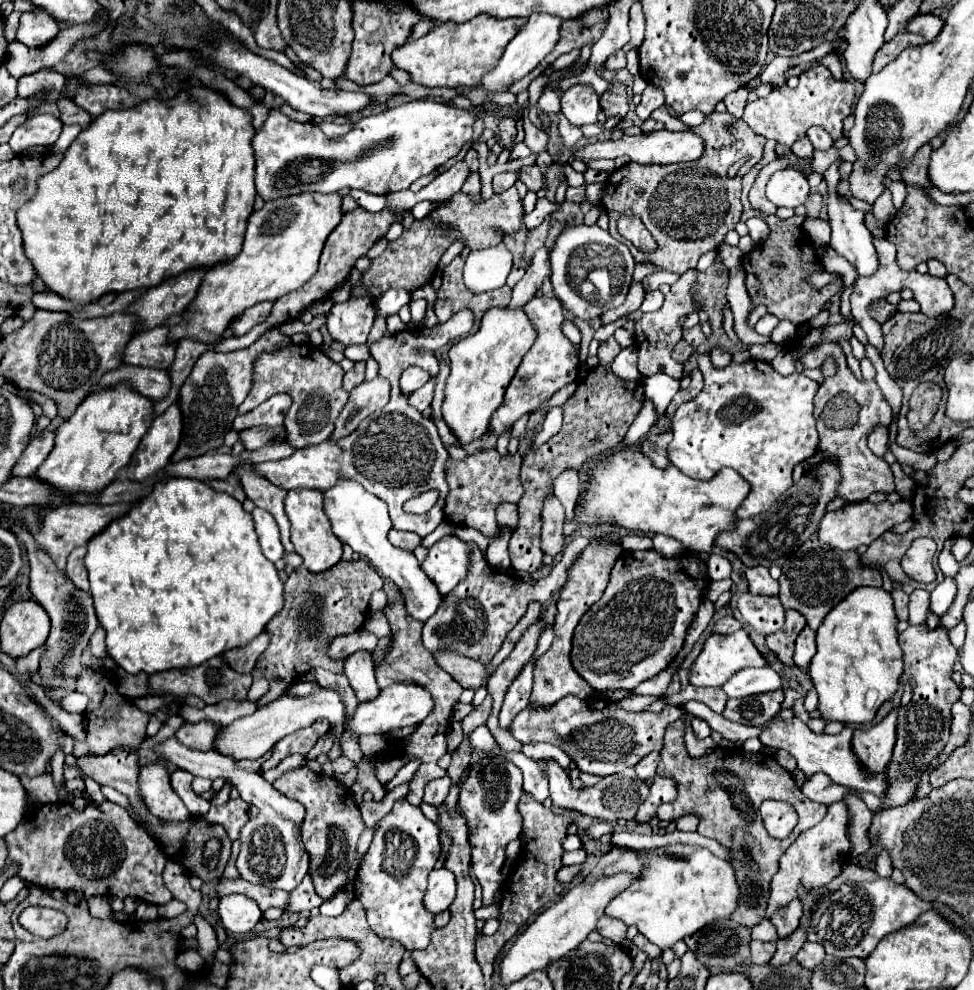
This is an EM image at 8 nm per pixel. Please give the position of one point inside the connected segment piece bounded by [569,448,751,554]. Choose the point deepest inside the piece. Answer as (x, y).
(626, 489)

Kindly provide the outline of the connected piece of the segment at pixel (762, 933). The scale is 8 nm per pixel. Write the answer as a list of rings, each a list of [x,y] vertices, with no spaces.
[[[765,918],[755,928],[751,928],[751,940],[777,940],[777,932],[773,924]]]

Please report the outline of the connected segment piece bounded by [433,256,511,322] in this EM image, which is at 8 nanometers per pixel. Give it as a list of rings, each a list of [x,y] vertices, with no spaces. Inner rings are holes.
[[[457,256],[449,268],[443,270],[443,286],[437,292],[437,300],[433,304],[433,310],[439,318],[439,322],[447,322],[455,312],[463,308],[471,308],[477,322],[483,314],[483,310],[489,310],[491,306],[507,306],[511,300],[511,288],[503,286],[493,292],[485,294],[471,294],[463,286],[463,260]]]

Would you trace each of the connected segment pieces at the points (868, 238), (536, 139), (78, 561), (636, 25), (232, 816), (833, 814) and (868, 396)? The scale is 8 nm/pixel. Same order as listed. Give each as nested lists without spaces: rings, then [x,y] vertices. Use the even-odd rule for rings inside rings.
[[[835,162],[835,164],[823,174],[823,178],[825,178],[827,184],[829,184],[827,210],[829,210],[829,224],[831,224],[831,230],[833,230],[829,244],[831,244],[831,248],[835,248],[841,256],[845,256],[845,258],[851,262],[851,266],[857,270],[857,276],[873,276],[873,274],[877,272],[877,268],[879,268],[879,256],[877,256],[875,246],[873,246],[873,236],[871,236],[871,232],[865,228],[865,222],[863,222],[865,214],[853,210],[849,204],[841,204],[841,202],[837,200],[837,190],[835,190],[835,186],[837,186],[837,182],[839,182],[837,166],[839,166],[839,162]]]
[[[525,118],[525,144],[529,146],[533,156],[539,156],[541,152],[547,152],[549,134],[543,128],[537,128],[529,118]]]
[[[75,548],[71,554],[69,554],[69,560],[67,560],[67,568],[65,568],[65,574],[73,580],[73,584],[85,592],[89,592],[89,580],[87,580],[87,570],[85,570],[85,564],[83,564],[83,558],[85,558],[85,548]]]
[[[633,4],[629,12],[629,30],[631,30],[631,46],[637,50],[645,38],[645,16],[641,4]]]
[[[229,800],[225,806],[221,808],[209,808],[207,814],[203,814],[203,820],[207,822],[215,822],[215,824],[223,824],[227,828],[227,834],[231,840],[239,838],[239,832],[243,828],[243,824],[249,822],[247,816],[247,802],[243,800]]]
[[[837,802],[837,804],[829,806],[827,816],[817,826],[813,826],[797,836],[797,840],[781,856],[779,872],[771,880],[771,894],[769,894],[769,902],[767,902],[767,914],[765,914],[767,918],[771,918],[779,908],[787,906],[791,900],[797,898],[799,884],[817,888],[819,884],[825,884],[827,880],[831,880],[833,876],[837,876],[841,872],[841,866],[847,860],[849,850],[851,850],[851,842],[847,836],[847,824],[849,824],[847,806],[845,806],[845,802],[843,804]]]
[[[821,342],[815,348],[811,348],[807,354],[803,354],[801,364],[803,366],[821,366],[821,362],[833,356],[839,364],[839,372],[821,384],[821,388],[815,394],[815,420],[817,420],[817,432],[819,432],[819,450],[825,458],[839,456],[841,464],[839,470],[843,472],[843,484],[839,486],[837,496],[843,496],[847,502],[867,500],[873,492],[891,494],[895,492],[895,480],[891,466],[885,460],[879,460],[867,446],[867,436],[873,432],[875,426],[889,426],[891,424],[891,406],[885,400],[881,388],[877,382],[859,380],[845,358],[845,352],[835,342]]]

